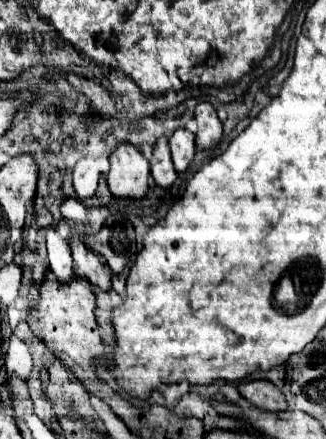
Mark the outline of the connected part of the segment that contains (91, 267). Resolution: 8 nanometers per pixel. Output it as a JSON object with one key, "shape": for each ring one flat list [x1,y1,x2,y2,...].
{"shape":[[69,236,69,246,71,246,71,256,73,256,73,270,77,276,85,276,93,286,101,290,111,290,111,270,99,254,95,254,91,248,83,244,79,236]]}

